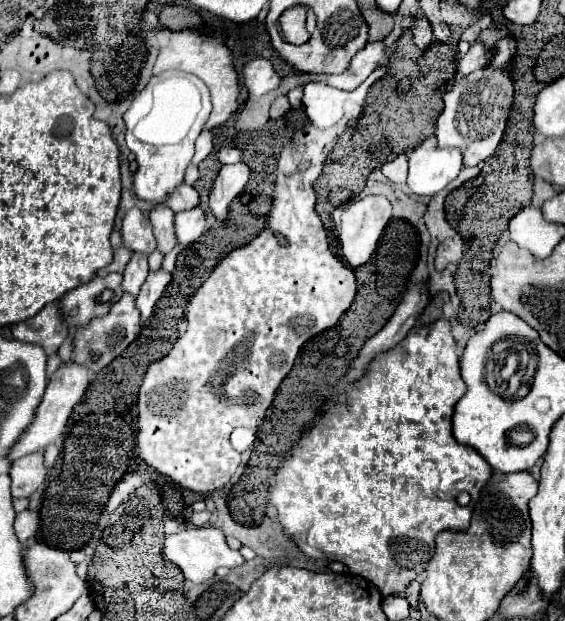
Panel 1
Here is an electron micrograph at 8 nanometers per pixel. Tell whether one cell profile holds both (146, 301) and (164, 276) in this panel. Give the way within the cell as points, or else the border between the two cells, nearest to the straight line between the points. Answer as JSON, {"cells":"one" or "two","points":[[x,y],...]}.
{"cells":"one","points":[[148,302]]}

